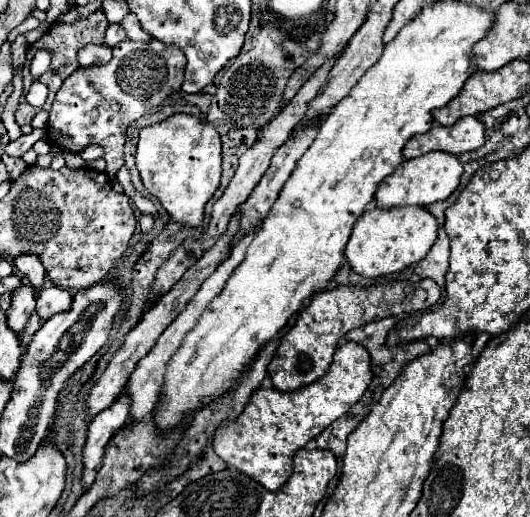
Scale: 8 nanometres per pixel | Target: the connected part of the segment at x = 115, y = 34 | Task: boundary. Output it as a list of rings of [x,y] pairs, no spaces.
[[[110,25],[108,29],[106,29],[106,45],[108,47],[114,47],[114,45],[118,45],[120,41],[126,41],[128,37],[126,37],[126,31],[122,29],[122,25]]]

